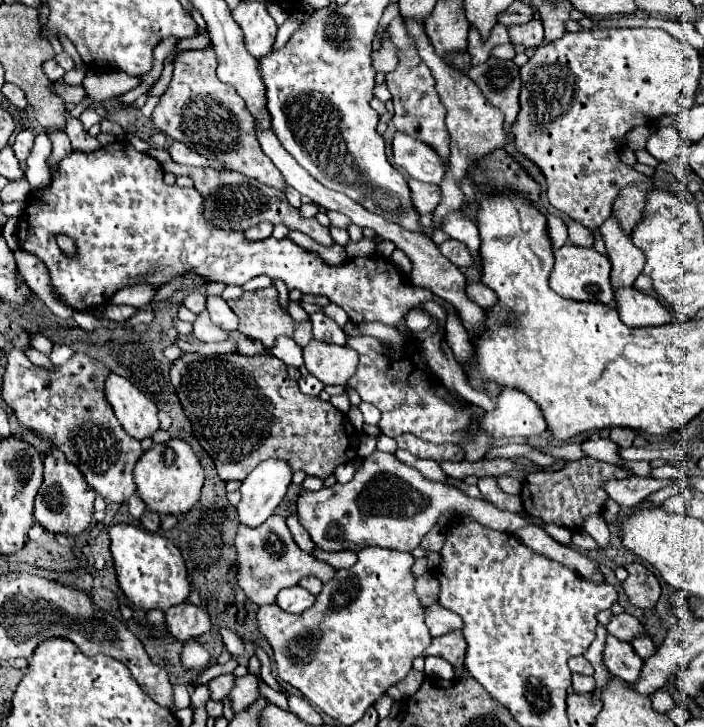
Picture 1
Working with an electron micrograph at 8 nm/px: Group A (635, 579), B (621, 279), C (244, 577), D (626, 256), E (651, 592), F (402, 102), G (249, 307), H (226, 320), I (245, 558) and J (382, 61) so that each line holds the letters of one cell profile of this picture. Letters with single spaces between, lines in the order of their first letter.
A E
B D
C I
F
G
H
J

